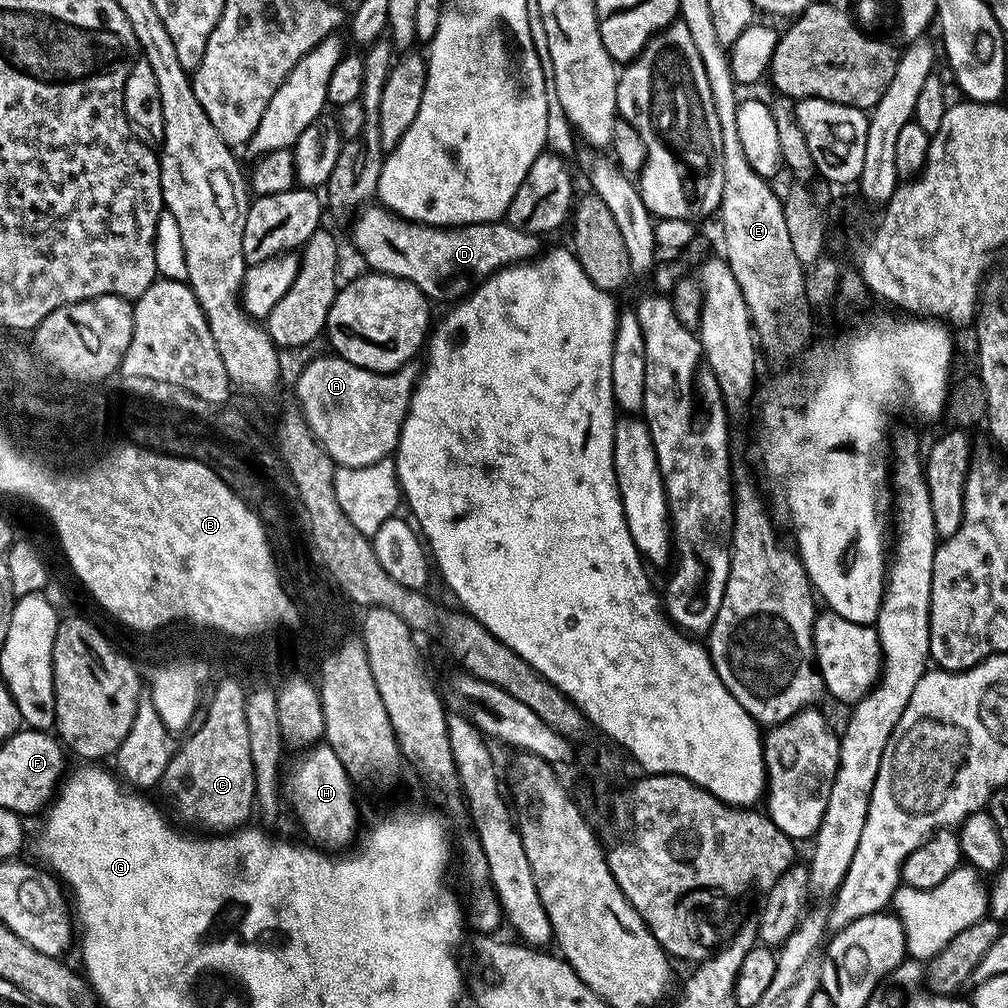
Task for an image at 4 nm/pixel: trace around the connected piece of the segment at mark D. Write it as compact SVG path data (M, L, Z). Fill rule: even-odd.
M364 206L355 213L352 244L373 272L385 272L406 278L422 290L429 301L456 302L469 291L471 282L487 280L511 264L523 264L539 255L541 237L534 232L518 230L503 219L485 224L460 224L457 228L436 228L405 220L383 206Z

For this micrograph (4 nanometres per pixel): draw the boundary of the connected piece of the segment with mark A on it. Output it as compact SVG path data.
M335 354L312 360L296 380L298 411L314 438L337 465L366 468L391 457L408 413L412 377L408 371L371 372Z

